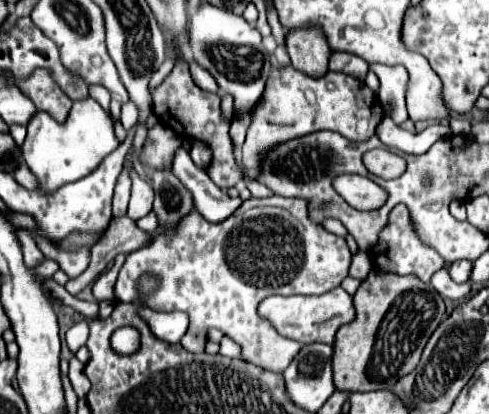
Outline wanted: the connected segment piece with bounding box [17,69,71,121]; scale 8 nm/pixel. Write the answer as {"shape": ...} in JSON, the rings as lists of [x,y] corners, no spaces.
{"shape":[[[37,69],[27,81],[19,81],[17,87],[35,103],[39,111],[47,111],[53,119],[65,121],[71,109],[71,101],[45,69]]]}

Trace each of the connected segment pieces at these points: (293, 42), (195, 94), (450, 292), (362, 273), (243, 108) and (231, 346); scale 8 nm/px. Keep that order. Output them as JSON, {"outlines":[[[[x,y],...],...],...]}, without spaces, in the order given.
{"outlines":[[[[305,25],[287,31],[287,51],[295,69],[305,71],[311,77],[327,73],[331,47],[325,33],[315,25]]],[[[177,63],[173,71],[167,75],[167,79],[157,89],[151,91],[151,95],[153,95],[153,111],[161,121],[169,121],[169,127],[175,127],[175,133],[201,139],[211,147],[213,161],[207,173],[217,187],[229,189],[243,181],[243,169],[233,157],[233,145],[229,139],[229,123],[225,123],[219,109],[221,101],[215,93],[207,93],[193,83],[187,63]]],[[[441,269],[433,275],[431,279],[431,285],[435,287],[435,291],[445,297],[445,299],[455,299],[455,301],[463,301],[467,299],[467,295],[471,293],[471,283],[463,283],[463,285],[457,285],[451,281],[447,269]]],[[[357,249],[357,253],[353,255],[353,261],[351,261],[351,267],[349,267],[349,275],[363,281],[371,271],[371,259],[365,251]]],[[[201,1],[199,9],[189,17],[187,29],[193,59],[215,77],[221,91],[233,95],[235,115],[247,115],[249,109],[259,101],[271,71],[259,31],[243,17],[233,15],[231,11],[221,11],[219,7],[209,7],[205,1]]],[[[223,337],[219,353],[225,355],[225,357],[239,357],[239,345],[235,341],[231,341],[229,337]]]]}

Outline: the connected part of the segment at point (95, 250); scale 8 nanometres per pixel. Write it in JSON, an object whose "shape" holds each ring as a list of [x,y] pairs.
{"shape":[[[117,217],[109,223],[107,231],[101,235],[101,239],[91,247],[91,263],[89,267],[75,279],[69,279],[65,289],[71,295],[81,293],[87,285],[91,285],[107,267],[111,259],[119,253],[131,253],[147,243],[149,237],[155,237],[157,233],[145,233],[135,227],[135,221],[129,217]]]}

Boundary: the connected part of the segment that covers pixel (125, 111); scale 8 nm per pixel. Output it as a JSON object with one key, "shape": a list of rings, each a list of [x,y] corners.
{"shape":[[[133,101],[123,103],[123,105],[121,105],[121,123],[123,123],[125,131],[129,131],[129,129],[137,123],[137,119],[139,119],[139,109],[137,109],[137,105],[135,105]]]}

